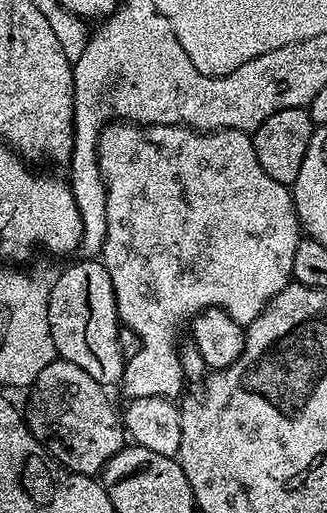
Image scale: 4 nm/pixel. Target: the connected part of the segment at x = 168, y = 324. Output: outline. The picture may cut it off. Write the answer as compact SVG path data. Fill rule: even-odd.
M114 121L103 126L98 136L98 168L106 181L106 240L100 252L100 261L108 269L108 277L112 277L112 289L116 297L116 309L121 326L130 327L142 341L140 353L136 357L125 360L120 388L130 399L140 397L164 397L177 400L183 394L184 378L181 371L178 348L178 327L189 324L202 311L210 307L219 307L228 317L236 322L248 325L260 317L260 313L292 282L294 270L292 261L296 257L296 245L300 238L298 214L294 208L294 197L291 188L280 181L272 181L264 169L260 169L260 161L256 161L254 140L247 132L236 129L222 129L205 133L185 125L135 125L125 121Z

